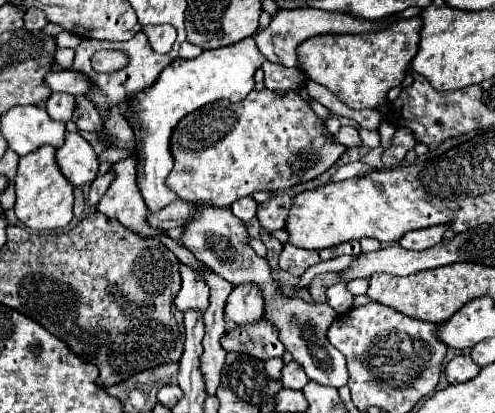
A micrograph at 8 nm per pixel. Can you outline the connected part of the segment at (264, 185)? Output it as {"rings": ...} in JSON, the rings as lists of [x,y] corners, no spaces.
{"rings":[[[264,88],[262,92],[252,90],[242,102],[232,104],[228,100],[218,100],[184,116],[172,132],[170,150],[174,156],[174,170],[170,172],[166,186],[176,192],[180,200],[190,200],[198,204],[208,202],[212,206],[228,208],[238,198],[252,196],[254,192],[276,192],[320,176],[340,158],[346,148],[330,140],[324,122],[312,112],[312,108],[304,102],[300,94],[288,92],[284,96],[272,96],[270,90]]]}

